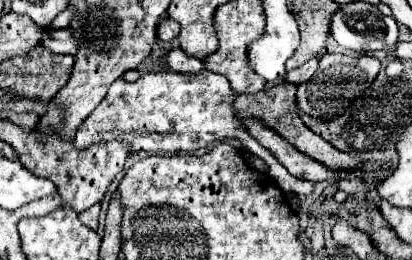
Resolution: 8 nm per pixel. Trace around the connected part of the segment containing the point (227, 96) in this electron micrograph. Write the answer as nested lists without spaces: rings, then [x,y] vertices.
[[[200,70],[196,76],[186,74],[170,74],[170,72],[154,72],[144,74],[136,82],[126,82],[118,78],[104,100],[96,106],[96,110],[82,122],[74,136],[74,146],[78,150],[108,140],[120,140],[130,146],[130,152],[184,152],[192,154],[214,140],[238,138],[248,150],[262,158],[268,164],[270,178],[284,190],[292,194],[310,194],[314,184],[290,176],[290,172],[278,164],[278,158],[270,154],[268,148],[260,146],[252,140],[250,134],[244,132],[240,122],[236,120],[234,108],[234,92],[230,90],[228,80],[222,74]]]

